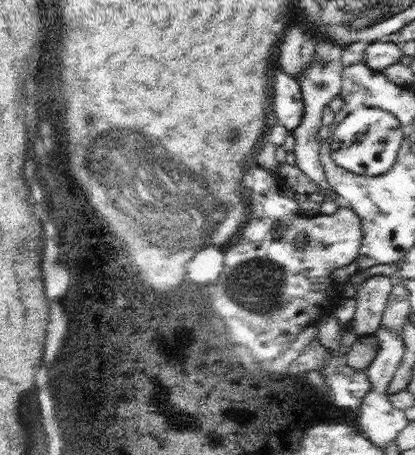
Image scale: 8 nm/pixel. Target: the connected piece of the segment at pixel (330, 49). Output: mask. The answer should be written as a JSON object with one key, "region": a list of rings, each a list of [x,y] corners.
{"region":[[[319,41],[317,43],[317,51],[315,51],[315,57],[313,57],[313,65],[307,69],[305,77],[297,79],[299,87],[301,87],[301,95],[303,95],[303,105],[305,105],[305,115],[303,115],[303,121],[301,125],[295,127],[293,135],[295,135],[295,165],[307,175],[307,179],[313,181],[315,185],[315,193],[323,195],[325,201],[333,201],[337,207],[343,205],[343,201],[337,197],[337,193],[329,187],[327,179],[325,179],[325,173],[323,173],[323,165],[321,165],[321,159],[319,159],[319,151],[323,147],[323,141],[319,139],[319,129],[321,129],[321,109],[335,97],[341,93],[341,53],[343,53],[345,47],[341,45],[335,45],[331,41]]]}

